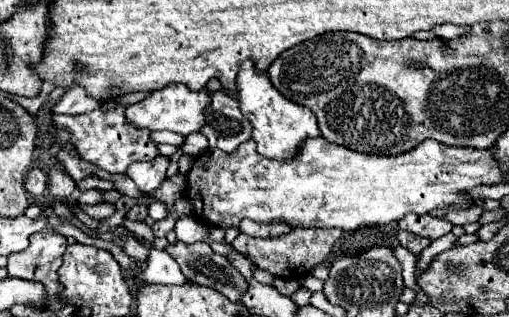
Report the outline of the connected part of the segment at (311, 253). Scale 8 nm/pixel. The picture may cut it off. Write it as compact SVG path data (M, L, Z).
M293 228L289 234L283 234L279 238L251 238L247 234L239 234L235 240L233 240L233 248L237 252L241 252L245 258L249 258L257 268L261 270L267 270L269 274L273 276L279 276L279 278L301 278L305 272L311 272L317 264L321 264L333 244L341 238L343 230L339 228Z

